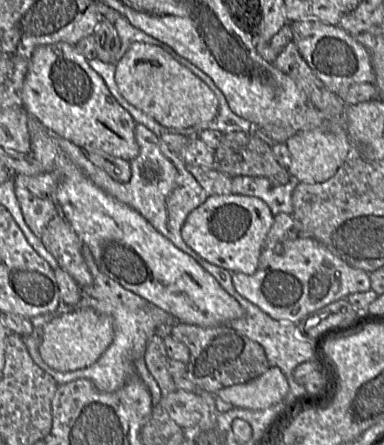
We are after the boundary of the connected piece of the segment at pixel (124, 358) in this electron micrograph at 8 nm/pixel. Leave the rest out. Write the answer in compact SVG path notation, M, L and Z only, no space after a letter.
M83 293L81 300L79 301L77 306L92 308L98 313L111 316L113 319L113 340L107 350L95 363L93 363L89 367L69 372L60 372L51 369L43 362L39 354L36 343L36 330L31 336L24 337L27 339L29 352L35 363L37 363L45 372L51 375L58 385L63 385L78 379L88 379L99 391L104 393L113 393L122 388L128 382L135 371L134 345L138 332L136 321L136 316L138 315L138 313L131 312L124 307L112 307L99 299L93 298L89 295L83 295Z

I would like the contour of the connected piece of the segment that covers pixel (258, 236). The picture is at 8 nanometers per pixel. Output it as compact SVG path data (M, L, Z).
M213 195L187 216L181 237L205 261L231 271L253 275L272 227L274 214L261 199L243 195Z

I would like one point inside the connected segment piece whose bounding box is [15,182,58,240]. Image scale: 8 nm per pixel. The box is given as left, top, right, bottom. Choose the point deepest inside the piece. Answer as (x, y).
(38, 213)

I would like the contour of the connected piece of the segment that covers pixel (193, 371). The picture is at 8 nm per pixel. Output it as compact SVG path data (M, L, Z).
M177 324L172 328L170 337L182 342L189 349L186 378L211 394L216 394L226 387L247 383L270 368L260 344L226 325L200 327Z

